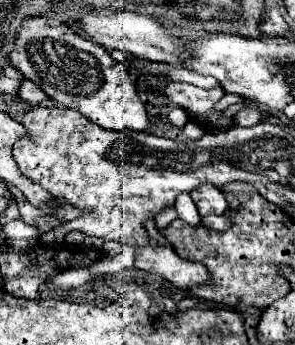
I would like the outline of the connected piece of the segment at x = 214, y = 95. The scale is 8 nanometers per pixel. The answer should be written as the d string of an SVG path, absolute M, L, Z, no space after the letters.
M157 82L163 84L165 94L169 96L171 102L179 104L181 108L185 108L189 114L197 116L197 118L205 118L207 122L217 122L217 118L221 116L221 112L213 112L213 106L223 98L225 90L223 88L211 88L211 90L203 90L197 88L193 84L185 84L185 82Z

